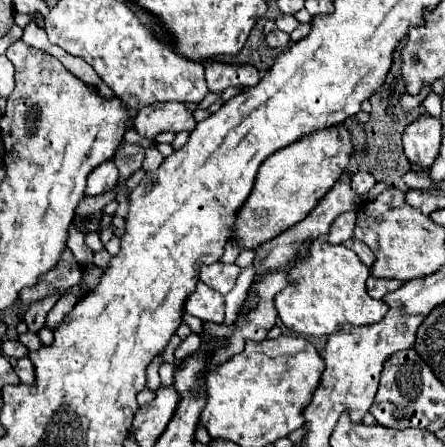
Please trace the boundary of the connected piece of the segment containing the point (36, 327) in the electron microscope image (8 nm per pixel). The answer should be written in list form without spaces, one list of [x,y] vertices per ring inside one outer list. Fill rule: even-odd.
[[[46,297],[46,299],[34,303],[34,305],[26,311],[24,321],[26,321],[30,333],[38,333],[38,331],[44,327],[46,315],[48,315],[48,311],[56,305],[56,301],[58,301],[58,297]]]

